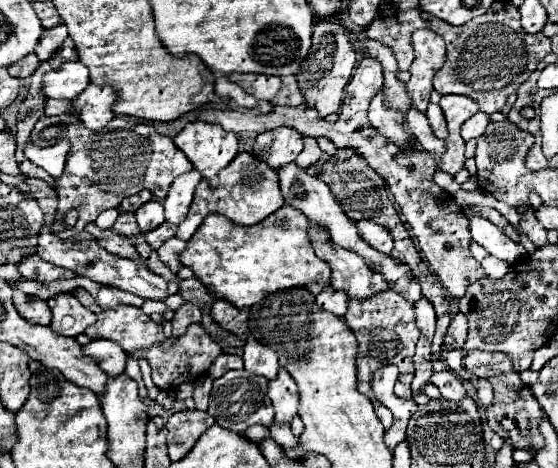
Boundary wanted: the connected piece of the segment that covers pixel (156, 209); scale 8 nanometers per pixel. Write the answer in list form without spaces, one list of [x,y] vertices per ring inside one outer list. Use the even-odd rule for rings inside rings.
[[[151,200],[147,204],[143,204],[143,208],[139,208],[139,212],[135,212],[137,224],[141,228],[141,232],[149,232],[155,230],[157,226],[161,226],[165,222],[165,214],[163,214],[163,206],[159,200]]]

